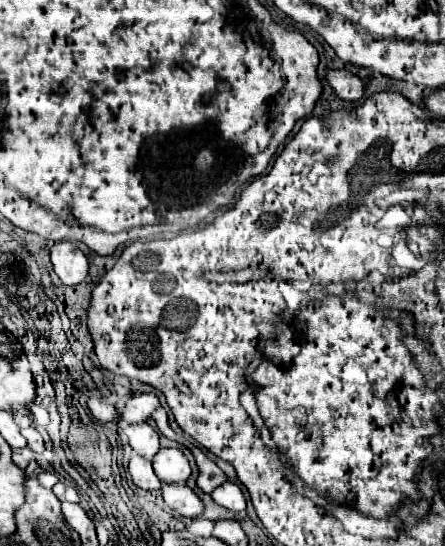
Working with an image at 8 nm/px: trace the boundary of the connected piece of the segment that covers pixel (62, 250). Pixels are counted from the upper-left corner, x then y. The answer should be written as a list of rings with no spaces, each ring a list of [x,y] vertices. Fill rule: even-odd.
[[[70,241],[56,243],[52,247],[52,265],[54,273],[60,277],[64,285],[78,285],[88,275],[86,255]]]

